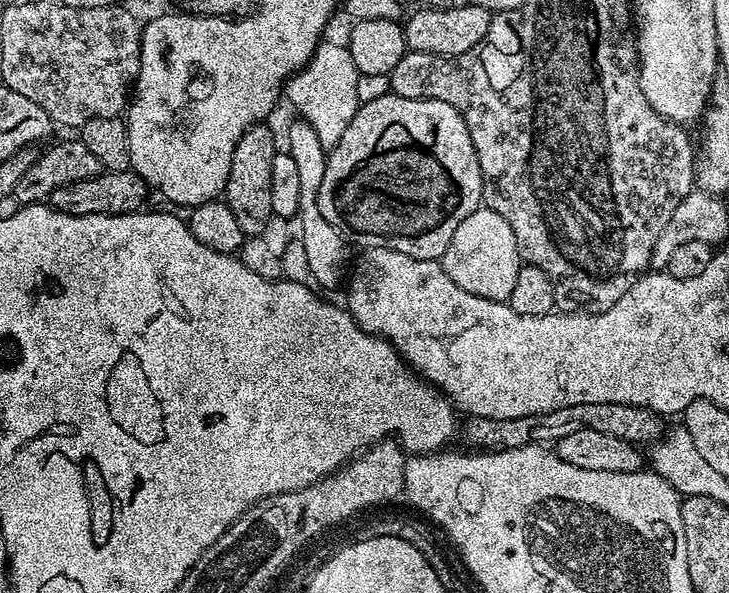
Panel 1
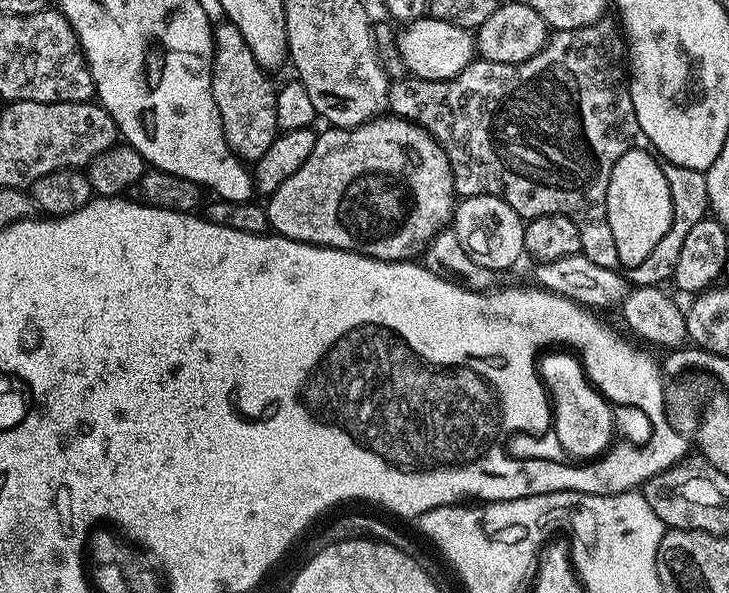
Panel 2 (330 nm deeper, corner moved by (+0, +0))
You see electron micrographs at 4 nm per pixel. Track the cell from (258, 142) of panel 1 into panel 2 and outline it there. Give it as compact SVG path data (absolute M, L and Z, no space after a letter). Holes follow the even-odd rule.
M220 22L212 34L212 93L214 106L222 118L222 130L231 155L245 162L261 160L276 141L276 90L269 73L250 54L246 38L233 24Z

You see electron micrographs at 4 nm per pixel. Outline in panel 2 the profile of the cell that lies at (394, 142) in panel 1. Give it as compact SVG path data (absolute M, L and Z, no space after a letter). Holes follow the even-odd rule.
M391 114L381 115L375 120L367 120L356 128L329 127L328 132L320 132L314 142L314 150L310 150L310 158L274 190L272 196L267 197L268 223L271 231L277 236L285 236L291 240L297 240L303 244L317 244L320 248L337 248L343 252L361 252L363 256L369 256L375 260L391 260L393 262L412 262L423 253L431 244L432 239L445 231L453 223L454 213L458 203L452 167L446 158L446 154L440 149L440 143L419 124L405 120Z

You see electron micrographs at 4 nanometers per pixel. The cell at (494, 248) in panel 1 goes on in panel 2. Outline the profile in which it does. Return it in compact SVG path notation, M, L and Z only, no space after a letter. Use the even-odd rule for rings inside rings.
M466 196L457 203L454 213L454 231L458 242L466 250L478 266L486 266L491 272L503 273L503 268L512 268L519 262L520 256L525 255L524 251L524 226L525 221L520 217L511 206L498 196Z

